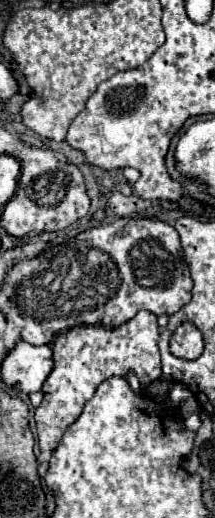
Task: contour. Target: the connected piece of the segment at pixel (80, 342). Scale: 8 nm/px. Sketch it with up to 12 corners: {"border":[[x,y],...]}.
{"border":[[158,323],[74,327],[52,345],[36,409],[52,451],[96,387],[136,371],[162,379]]}

